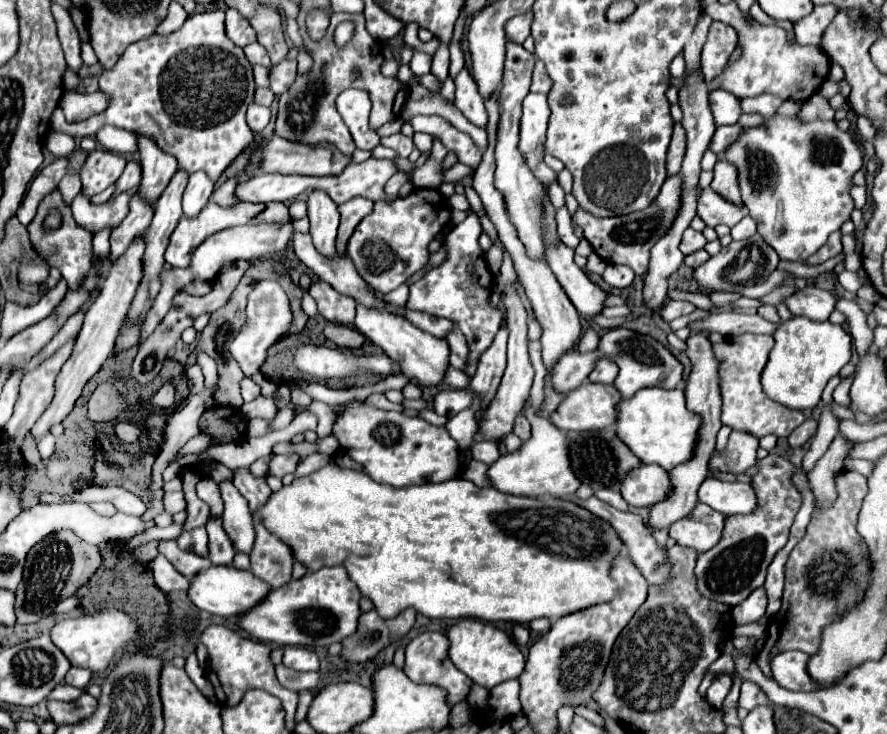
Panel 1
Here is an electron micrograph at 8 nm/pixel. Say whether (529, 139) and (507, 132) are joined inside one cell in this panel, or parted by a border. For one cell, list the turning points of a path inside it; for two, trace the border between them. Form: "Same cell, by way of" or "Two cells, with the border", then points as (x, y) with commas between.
Two cells, with the border (531, 91), (523, 101), (518, 148), (528, 168), (532, 171), (534, 178), (539, 180), (540, 184), (543, 184), (546, 194)

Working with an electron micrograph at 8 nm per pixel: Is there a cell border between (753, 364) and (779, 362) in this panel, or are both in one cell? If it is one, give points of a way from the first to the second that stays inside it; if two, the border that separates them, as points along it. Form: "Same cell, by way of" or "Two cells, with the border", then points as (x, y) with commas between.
Two cells, with the border (773, 335), (775, 344), (771, 349), (769, 360), (761, 375), (763, 391), (772, 400), (783, 404), (783, 407), (802, 411)

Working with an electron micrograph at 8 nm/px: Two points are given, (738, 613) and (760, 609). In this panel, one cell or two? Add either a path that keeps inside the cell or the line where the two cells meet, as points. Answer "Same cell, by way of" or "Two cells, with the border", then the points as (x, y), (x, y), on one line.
Same cell, by way of (747, 612)

